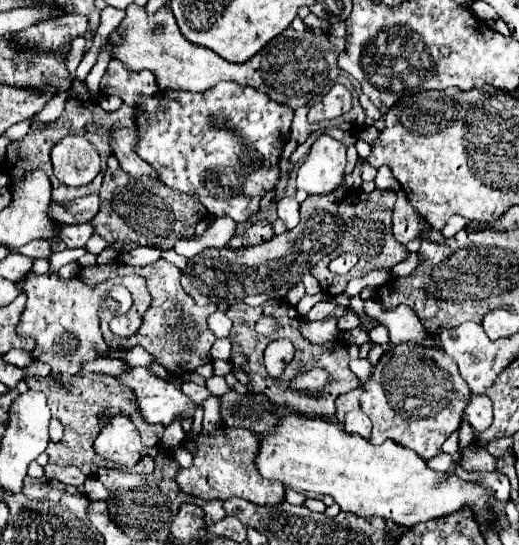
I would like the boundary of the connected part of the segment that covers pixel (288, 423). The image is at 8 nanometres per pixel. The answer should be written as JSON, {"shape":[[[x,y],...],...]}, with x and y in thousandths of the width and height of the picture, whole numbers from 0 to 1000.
{"shape":[[[563,760],[543,767],[516,796],[505,796],[497,811],[489,851],[509,877],[536,881],[582,906],[632,906],[659,939],[701,950],[732,947],[744,958],[794,969],[902,925],[925,958],[940,961],[956,954],[944,910],[917,884],[894,884],[882,873],[855,877],[852,866],[829,862],[821,844],[790,822],[767,818],[755,807],[721,818],[697,800],[667,796],[644,771]]]}

